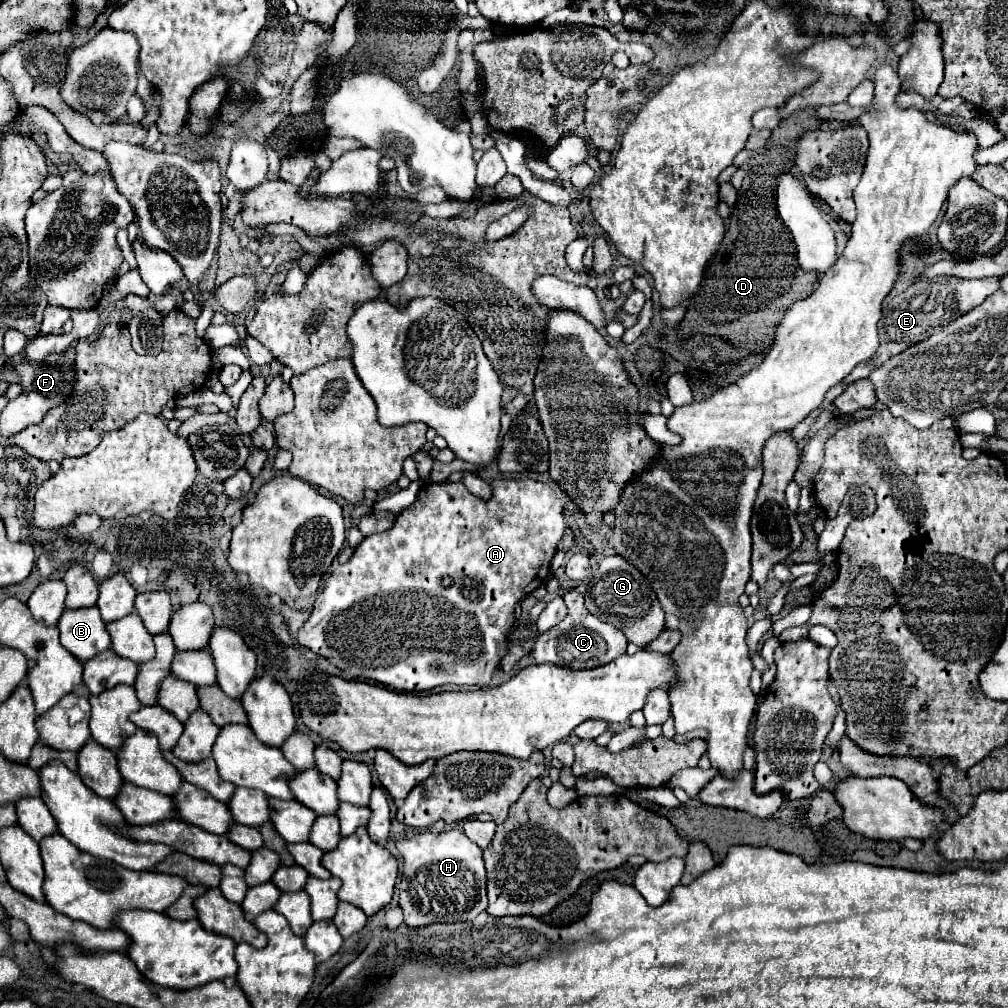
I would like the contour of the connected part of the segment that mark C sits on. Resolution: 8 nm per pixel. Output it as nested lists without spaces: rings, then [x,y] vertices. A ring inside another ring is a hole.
[[[570,590],[564,594],[564,602],[568,608],[568,616],[564,618],[564,622],[560,622],[556,628],[544,632],[536,640],[532,656],[538,664],[550,662],[550,664],[564,666],[564,668],[586,670],[586,668],[604,666],[626,652],[626,646],[628,646],[626,636],[620,630],[616,630],[612,624],[606,624],[606,622],[598,620],[596,616],[592,616],[584,606],[582,594],[578,594],[576,590]]]

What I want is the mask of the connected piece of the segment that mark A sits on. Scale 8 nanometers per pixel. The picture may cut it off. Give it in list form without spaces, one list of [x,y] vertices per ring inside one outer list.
[[[494,480],[492,482],[494,494],[490,500],[476,498],[468,492],[468,488],[462,482],[426,482],[422,484],[416,502],[406,508],[394,522],[394,526],[386,532],[372,534],[360,542],[360,546],[354,550],[352,558],[346,564],[340,564],[326,580],[326,586],[322,594],[316,594],[314,612],[304,622],[304,626],[298,632],[298,642],[312,652],[328,658],[334,666],[338,666],[344,676],[358,678],[358,680],[374,680],[386,686],[392,686],[394,690],[408,692],[408,688],[424,688],[432,690],[442,684],[458,684],[458,686],[480,686],[486,688],[490,684],[490,678],[500,664],[504,652],[506,652],[506,640],[508,630],[514,624],[514,608],[520,600],[524,600],[532,590],[536,590],[540,584],[546,584],[550,574],[550,560],[556,554],[556,546],[564,534],[566,522],[562,516],[562,500],[554,494],[554,490],[536,480]]]

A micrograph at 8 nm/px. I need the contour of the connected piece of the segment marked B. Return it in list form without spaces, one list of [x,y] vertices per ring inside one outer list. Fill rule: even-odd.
[[[96,606],[78,610],[66,608],[64,614],[60,616],[58,630],[60,644],[82,662],[110,648],[110,634]]]

